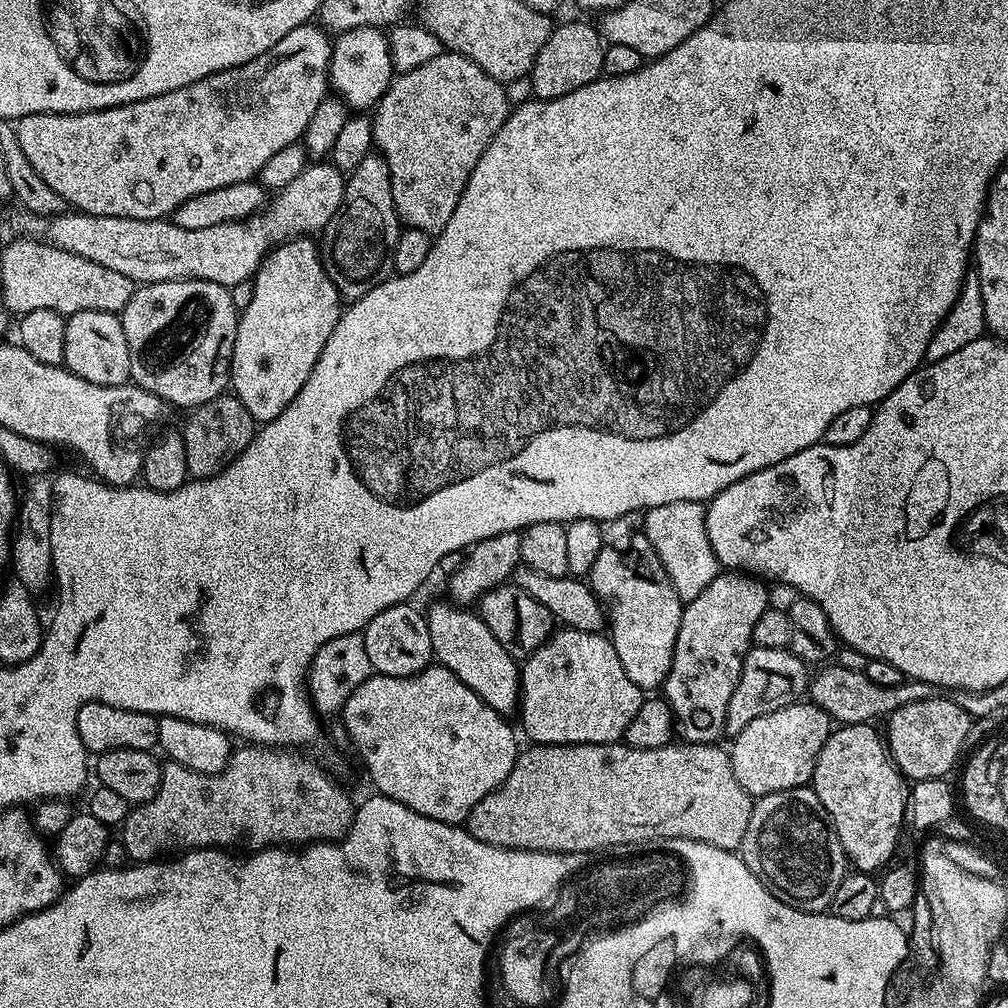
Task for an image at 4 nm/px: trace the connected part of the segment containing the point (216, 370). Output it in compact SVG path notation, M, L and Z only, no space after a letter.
M205 280L145 284L137 287L119 317L130 354L131 383L145 388L164 401L165 405L177 404L183 410L194 409L199 404L225 395L232 374L232 351L238 319L238 309L234 306L229 289L218 286L218 282Z

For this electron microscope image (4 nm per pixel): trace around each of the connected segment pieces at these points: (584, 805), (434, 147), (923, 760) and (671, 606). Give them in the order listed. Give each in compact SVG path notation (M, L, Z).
M669 742L657 748L631 748L629 744L532 744L516 757L510 774L506 774L503 782L495 788L478 806L468 812L466 827L469 834L478 842L486 842L499 848L513 848L527 852L601 852L604 848L619 849L634 844L646 844L651 840L669 840L670 838L690 838L701 840L710 846L718 846L727 852L736 852L742 838L746 838L746 826L750 823L753 797L748 795L742 786L738 786L738 778L734 778L734 766L731 755L715 744L689 744L687 742Z
M441 50L438 58L422 62L418 70L401 72L389 84L372 116L372 143L383 156L390 172L390 190L396 212L407 227L417 228L429 234L440 232L450 222L466 182L478 166L478 158L490 146L498 130L506 122L510 111L505 85L490 78L482 66L470 62L457 52Z
M937 698L935 700L923 700L922 702L910 702L906 706L902 706L897 712L887 717L888 736L886 732L886 747L890 753L890 759L897 769L909 781L918 780L939 780L947 777L948 771L956 764L956 759L960 756L960 751L964 748L964 743L968 740L968 735L972 732L973 717L966 714L966 710L962 710L962 706L958 706L950 698Z
M637 534L627 541L626 546L606 546L598 554L598 558L594 562L594 566L589 570L586 577L587 583L590 585L592 592L599 599L606 609L606 628L610 633L610 639L614 650L618 654L618 662L622 662L622 670L626 670L626 678L630 678L630 682L634 682L634 686L638 686L641 692L652 694L655 690L663 689L666 678L670 674L670 666L674 662L674 646L678 642L678 626L682 622L682 614L684 613L684 604L678 593L674 590L674 586L668 581L666 570L662 566L662 562L656 556L656 551L651 542L649 542L643 534Z

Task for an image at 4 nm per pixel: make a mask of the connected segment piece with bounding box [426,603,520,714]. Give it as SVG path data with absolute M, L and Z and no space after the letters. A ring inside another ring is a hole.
M432 604L426 608L435 663L441 668L449 668L495 712L515 713L520 702L520 668L517 657L508 653L502 642L490 634L490 626L486 626L486 622L475 611L448 604Z

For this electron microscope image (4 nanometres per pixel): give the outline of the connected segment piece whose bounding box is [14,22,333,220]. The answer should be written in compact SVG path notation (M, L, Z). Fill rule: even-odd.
M309 22L290 30L286 38L274 42L270 50L258 54L250 62L237 68L227 68L221 72L210 74L206 78L198 78L198 82L190 82L190 86L182 86L178 90L170 90L166 94L158 94L154 98L146 98L142 102L130 102L122 106L114 106L97 112L43 112L21 116L15 121L18 146L22 146L22 154L30 161L30 166L42 174L42 182L54 190L64 200L65 205L73 209L94 214L95 216L113 216L114 218L138 218L139 220L162 220L171 217L190 198L198 194L206 194L206 190L218 190L218 186L234 186L243 180L259 177L262 166L278 150L297 143L303 137L316 110L324 98L329 95L330 81L328 67L332 61L332 45L329 33L315 23Z

